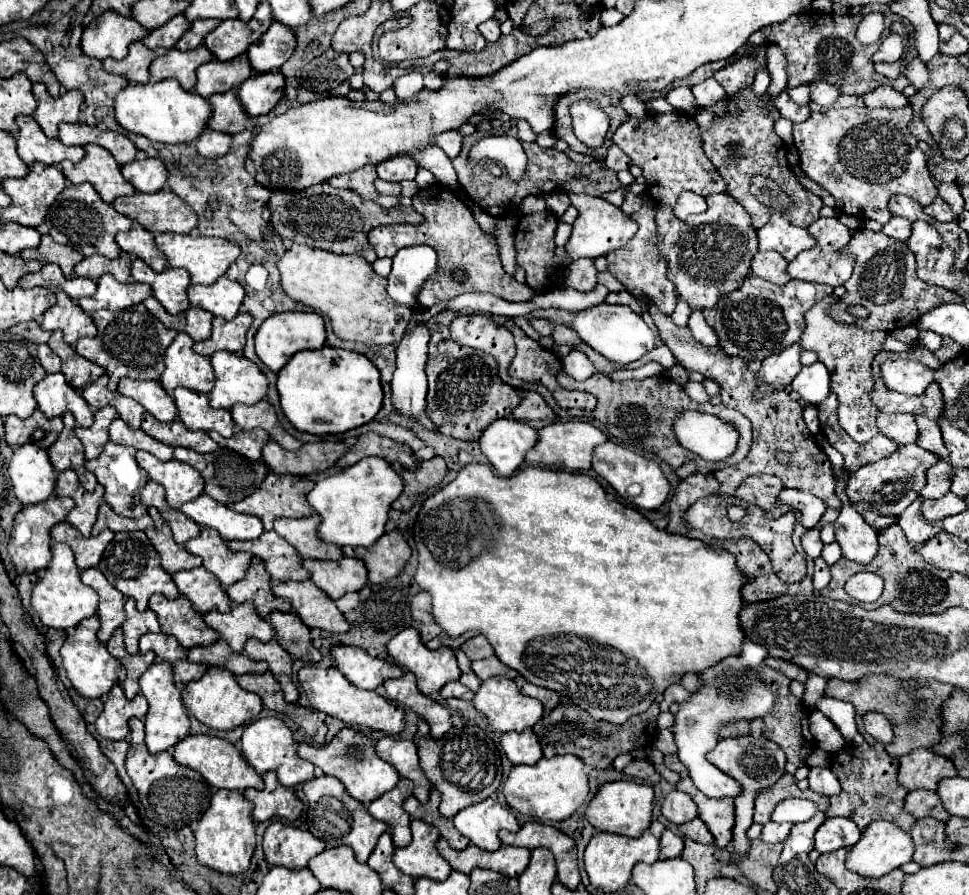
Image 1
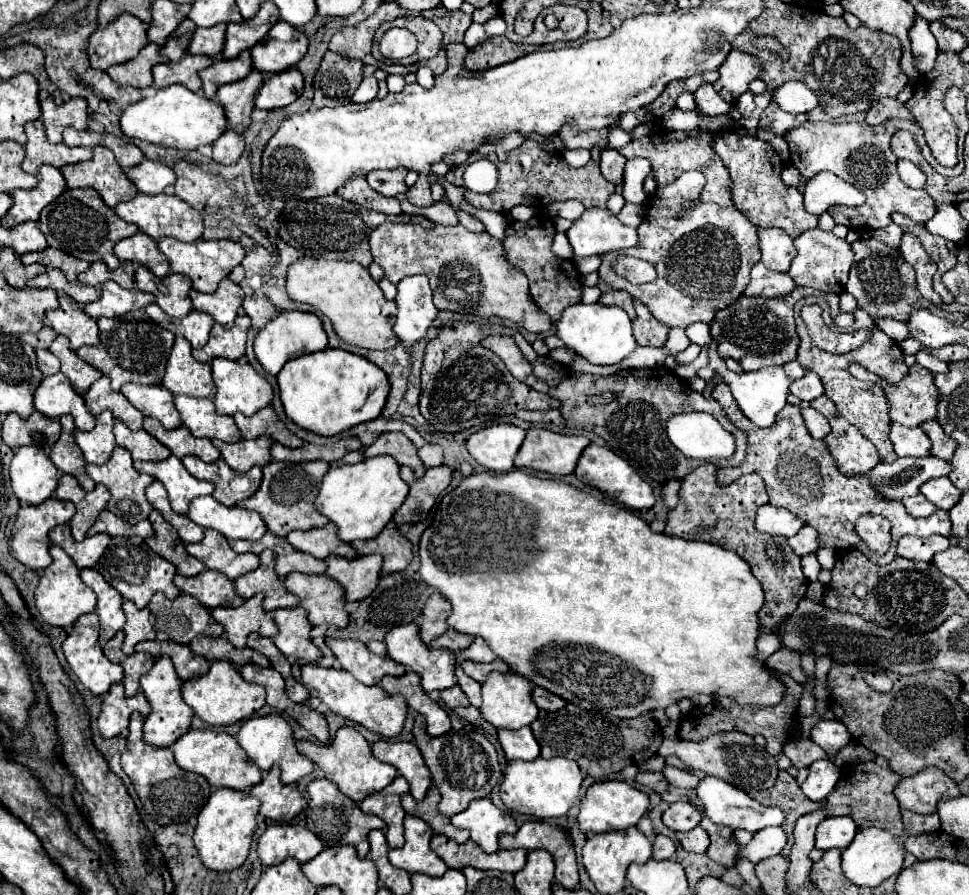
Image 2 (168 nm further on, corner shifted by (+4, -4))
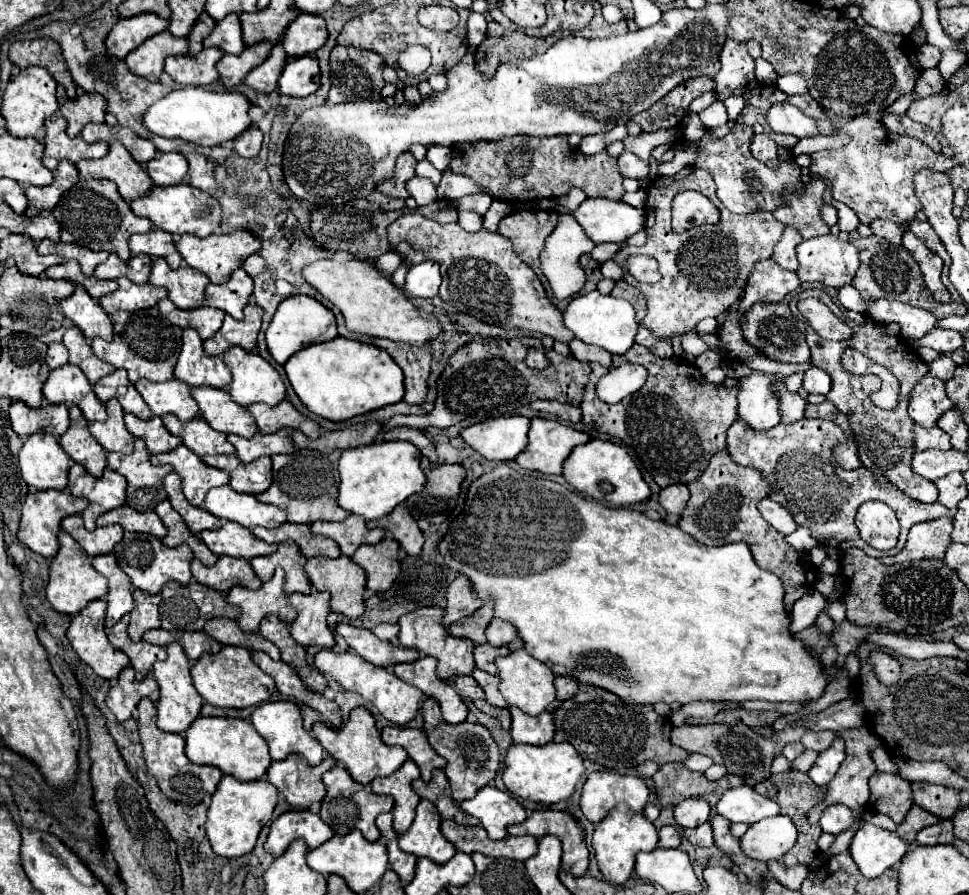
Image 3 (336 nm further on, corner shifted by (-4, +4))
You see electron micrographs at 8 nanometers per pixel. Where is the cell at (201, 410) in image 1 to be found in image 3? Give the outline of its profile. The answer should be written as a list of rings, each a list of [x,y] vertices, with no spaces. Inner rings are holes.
[[[192,388],[192,396],[200,406],[202,418],[224,434],[238,434],[252,438],[258,432],[254,416],[232,400],[226,390],[218,388]]]

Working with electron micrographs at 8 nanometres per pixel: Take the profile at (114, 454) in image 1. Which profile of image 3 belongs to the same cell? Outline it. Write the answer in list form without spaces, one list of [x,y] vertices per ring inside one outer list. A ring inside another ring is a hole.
[[[136,440],[132,454],[110,452],[108,466],[116,468],[126,480],[126,504],[138,512],[154,510],[154,506],[166,500],[166,492],[162,480],[172,472],[172,466],[152,466],[150,454],[146,450],[144,440]]]

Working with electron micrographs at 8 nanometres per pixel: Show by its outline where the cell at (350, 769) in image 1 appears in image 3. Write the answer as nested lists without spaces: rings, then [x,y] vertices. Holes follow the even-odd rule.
[[[362,706],[354,708],[350,712],[350,718],[348,718],[348,722],[342,728],[330,728],[330,726],[318,722],[318,724],[314,724],[312,734],[328,750],[328,754],[332,758],[336,758],[338,766],[344,766],[350,772],[350,776],[356,782],[364,784],[364,786],[368,786],[378,776],[388,776],[388,774],[396,772],[408,758],[408,754],[402,748],[386,746],[380,740],[380,732],[376,728],[374,716],[370,714],[368,708],[362,708]]]

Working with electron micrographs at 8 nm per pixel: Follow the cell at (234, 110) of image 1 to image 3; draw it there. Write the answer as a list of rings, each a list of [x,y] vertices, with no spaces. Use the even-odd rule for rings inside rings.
[[[276,44],[270,52],[270,56],[264,60],[264,64],[260,64],[256,70],[252,70],[244,84],[248,84],[250,88],[258,90],[258,92],[272,92],[278,86],[278,78],[280,72],[286,64],[288,56],[284,56],[284,48],[280,48],[280,44]]]

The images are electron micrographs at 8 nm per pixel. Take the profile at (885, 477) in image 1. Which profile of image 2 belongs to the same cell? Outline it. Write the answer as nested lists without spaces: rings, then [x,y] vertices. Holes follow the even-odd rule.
[[[934,456],[896,458],[890,464],[878,464],[870,472],[870,484],[882,498],[902,500],[906,496],[916,496],[926,480],[948,476],[950,470],[948,462]]]

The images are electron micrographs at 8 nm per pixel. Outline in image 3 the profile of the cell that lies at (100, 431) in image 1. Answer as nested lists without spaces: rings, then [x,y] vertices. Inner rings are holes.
[[[116,398],[106,402],[108,418],[106,422],[92,422],[90,432],[92,436],[108,450],[108,452],[122,452],[128,454],[134,448],[134,436],[124,426],[124,410]]]

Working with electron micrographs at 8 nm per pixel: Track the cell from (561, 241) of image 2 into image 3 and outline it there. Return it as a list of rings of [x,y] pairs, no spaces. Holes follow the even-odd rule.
[[[568,210],[558,212],[558,214],[560,214],[560,222],[556,224],[552,236],[548,236],[548,240],[544,244],[544,252],[540,254],[540,270],[548,278],[548,284],[552,288],[554,298],[556,300],[564,300],[564,298],[570,298],[570,296],[578,294],[580,288],[584,286],[586,274],[580,268],[578,260],[580,260],[582,254],[592,252],[594,242],[586,236],[586,232],[580,228],[580,224],[576,222],[576,218]]]

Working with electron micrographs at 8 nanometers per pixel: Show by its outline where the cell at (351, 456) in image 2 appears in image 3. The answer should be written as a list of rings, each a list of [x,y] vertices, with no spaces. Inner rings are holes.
[[[512,338],[512,340],[472,340],[460,348],[448,362],[446,370],[438,380],[438,398],[434,410],[424,416],[394,416],[378,434],[375,443],[383,442],[390,426],[412,426],[412,428],[448,428],[466,418],[482,416],[508,416],[524,404],[534,400],[558,400],[572,406],[580,406],[584,398],[584,386],[588,384],[590,366],[588,362],[576,360],[572,354],[562,356],[553,349],[546,349],[536,338]],[[528,348],[542,350],[550,360],[546,370],[526,366]]]

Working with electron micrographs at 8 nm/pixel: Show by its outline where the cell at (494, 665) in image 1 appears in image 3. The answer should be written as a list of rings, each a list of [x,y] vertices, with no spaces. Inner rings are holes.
[[[480,644],[474,648],[474,660],[476,660],[476,668],[488,672],[488,674],[498,674],[498,668],[494,664],[494,660],[498,656],[506,656],[508,654],[508,646],[500,646],[500,648],[492,648],[492,644]]]

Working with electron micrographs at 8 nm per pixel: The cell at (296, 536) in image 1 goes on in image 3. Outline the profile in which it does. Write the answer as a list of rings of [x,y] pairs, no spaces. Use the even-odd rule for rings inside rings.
[[[350,514],[342,522],[314,522],[312,532],[324,534],[324,536],[332,538],[334,542],[338,542],[344,556],[352,556],[356,552],[356,548],[362,544],[380,542],[386,534],[382,528],[368,530],[366,520],[362,516],[356,516],[356,514]]]

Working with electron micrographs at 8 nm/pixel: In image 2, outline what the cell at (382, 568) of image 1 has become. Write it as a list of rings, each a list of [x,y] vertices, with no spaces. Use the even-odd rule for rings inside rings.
[[[388,522],[386,528],[376,538],[364,542],[352,542],[350,546],[362,556],[380,554],[384,558],[382,574],[402,572],[412,562],[412,546],[408,538],[396,530],[394,522]]]

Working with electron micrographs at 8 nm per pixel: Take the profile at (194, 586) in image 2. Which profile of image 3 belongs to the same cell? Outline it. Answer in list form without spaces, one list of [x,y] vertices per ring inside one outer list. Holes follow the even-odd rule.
[[[222,556],[214,566],[204,566],[200,560],[192,560],[192,576],[218,592],[228,592],[232,586],[246,586],[246,588],[260,588],[262,582],[260,578],[252,572],[252,566],[244,558],[234,558],[234,556]]]

